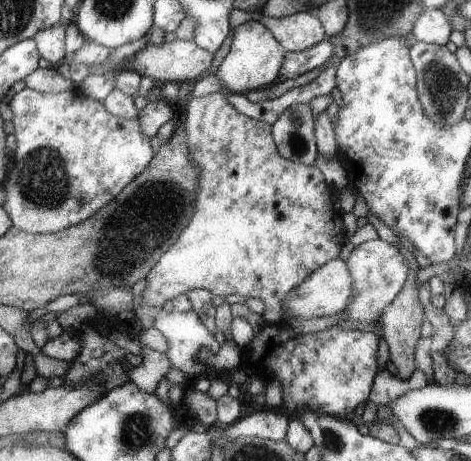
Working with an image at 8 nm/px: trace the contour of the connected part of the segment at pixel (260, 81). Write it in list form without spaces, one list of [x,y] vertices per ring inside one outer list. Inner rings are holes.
[[[256,20],[246,21],[234,29],[230,51],[222,59],[215,75],[222,83],[222,90],[229,93],[245,94],[256,89],[266,89],[280,81],[286,52],[264,24]]]

